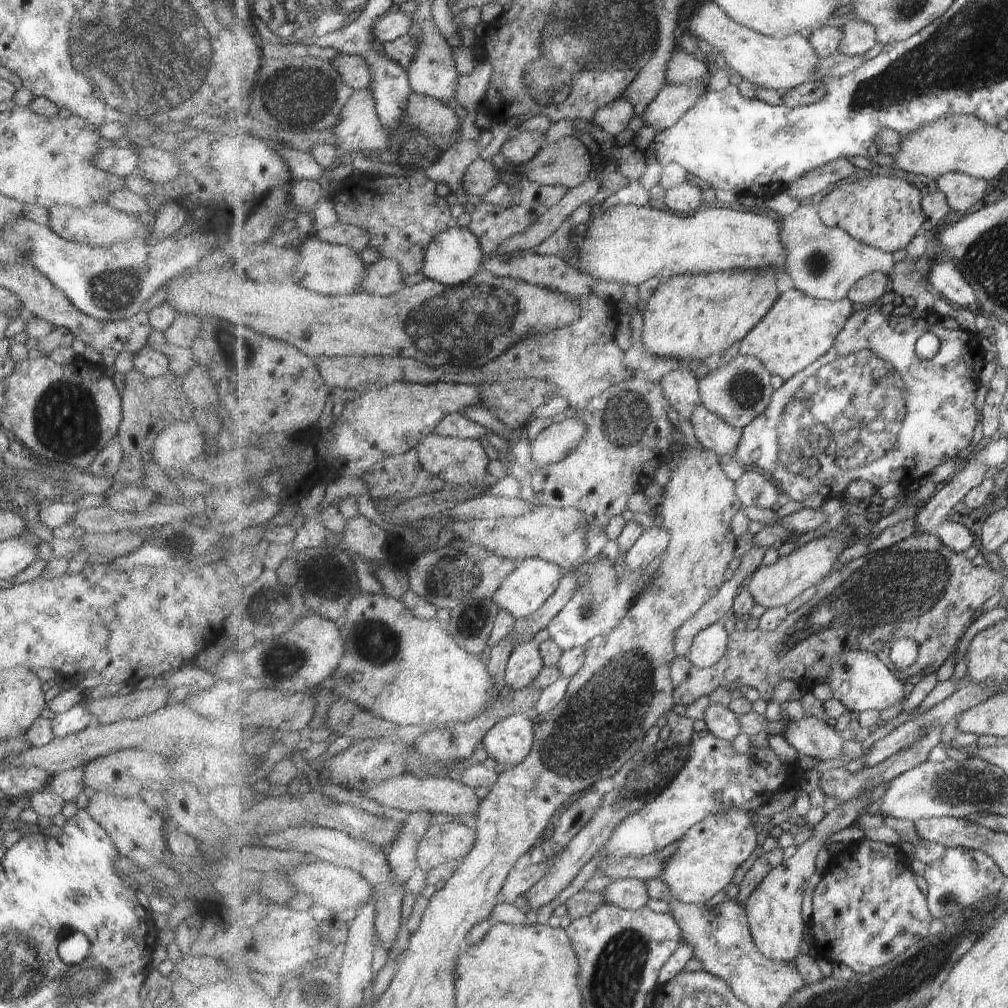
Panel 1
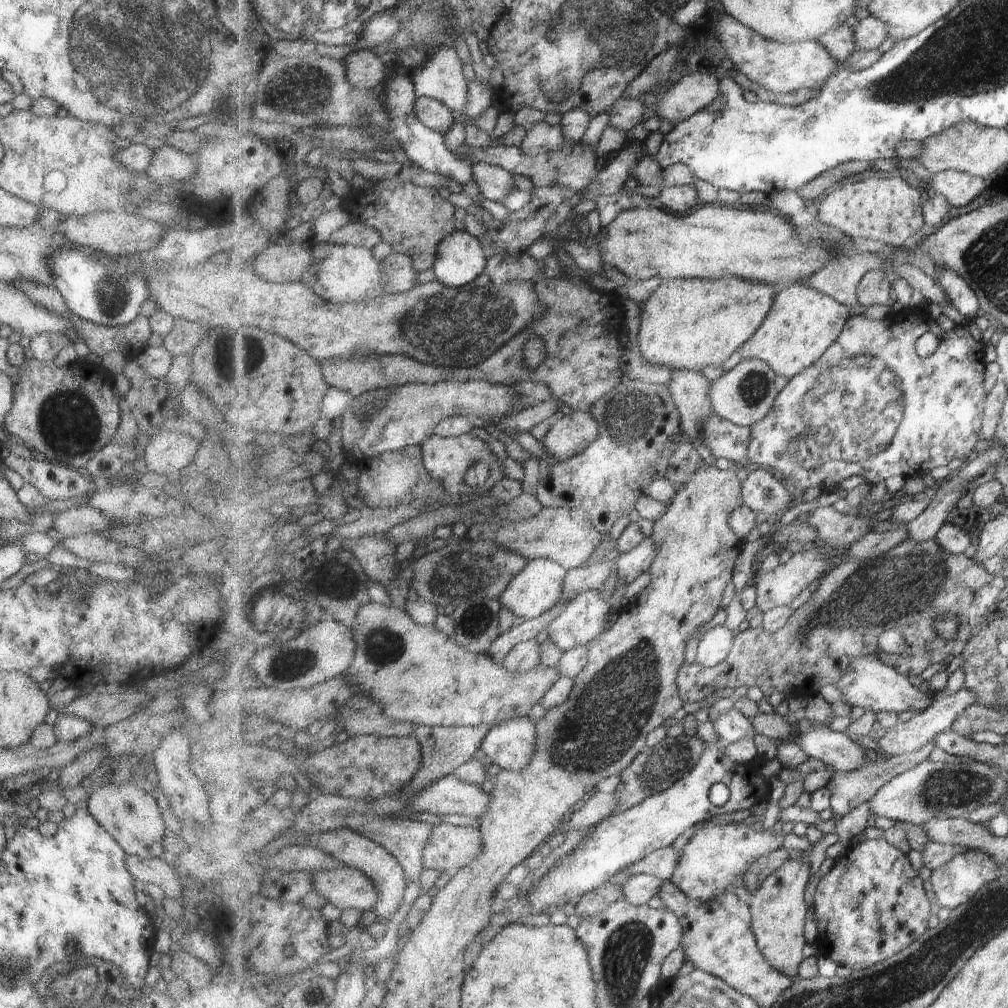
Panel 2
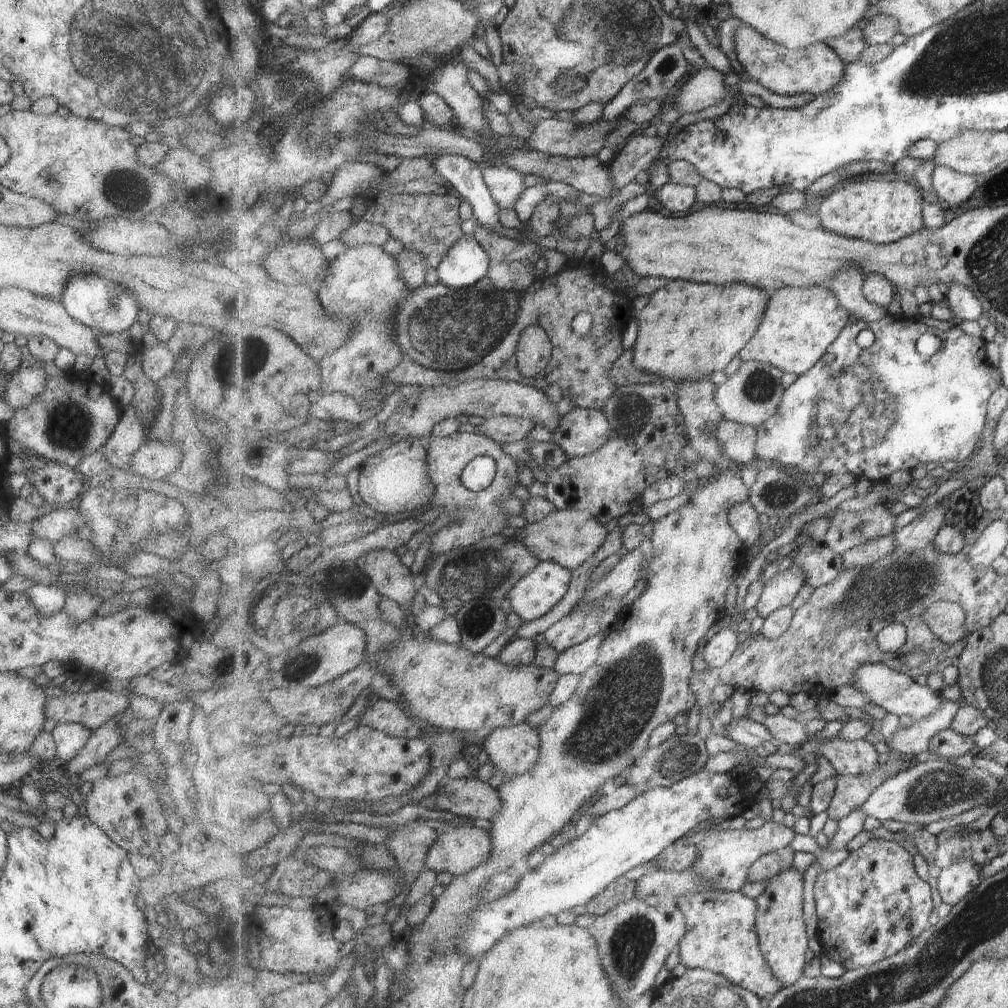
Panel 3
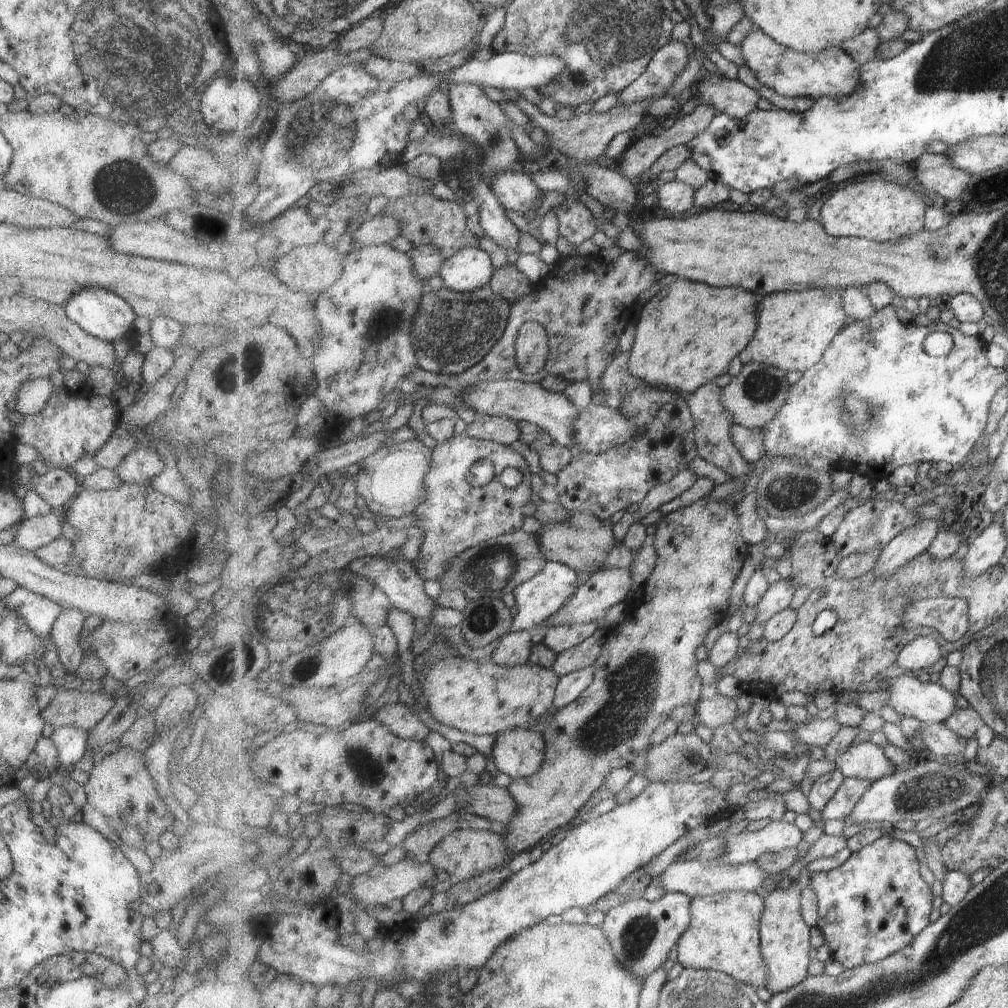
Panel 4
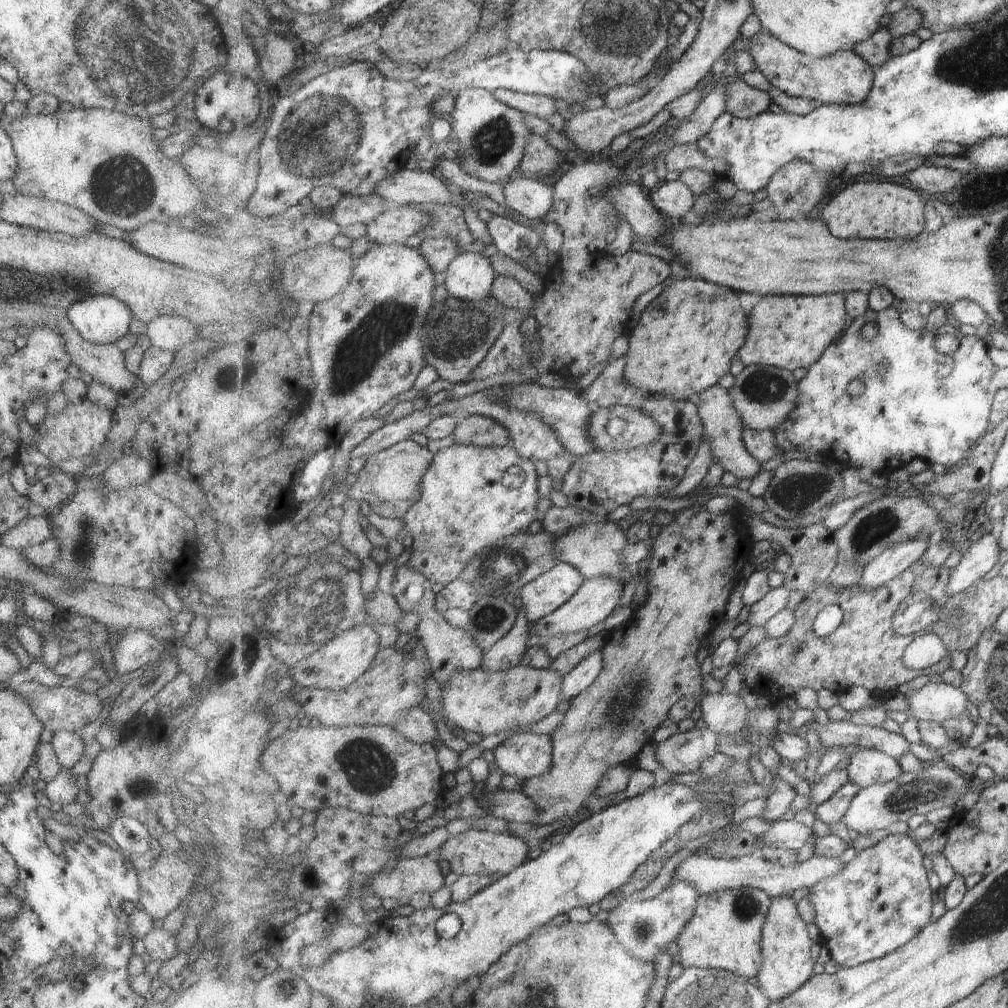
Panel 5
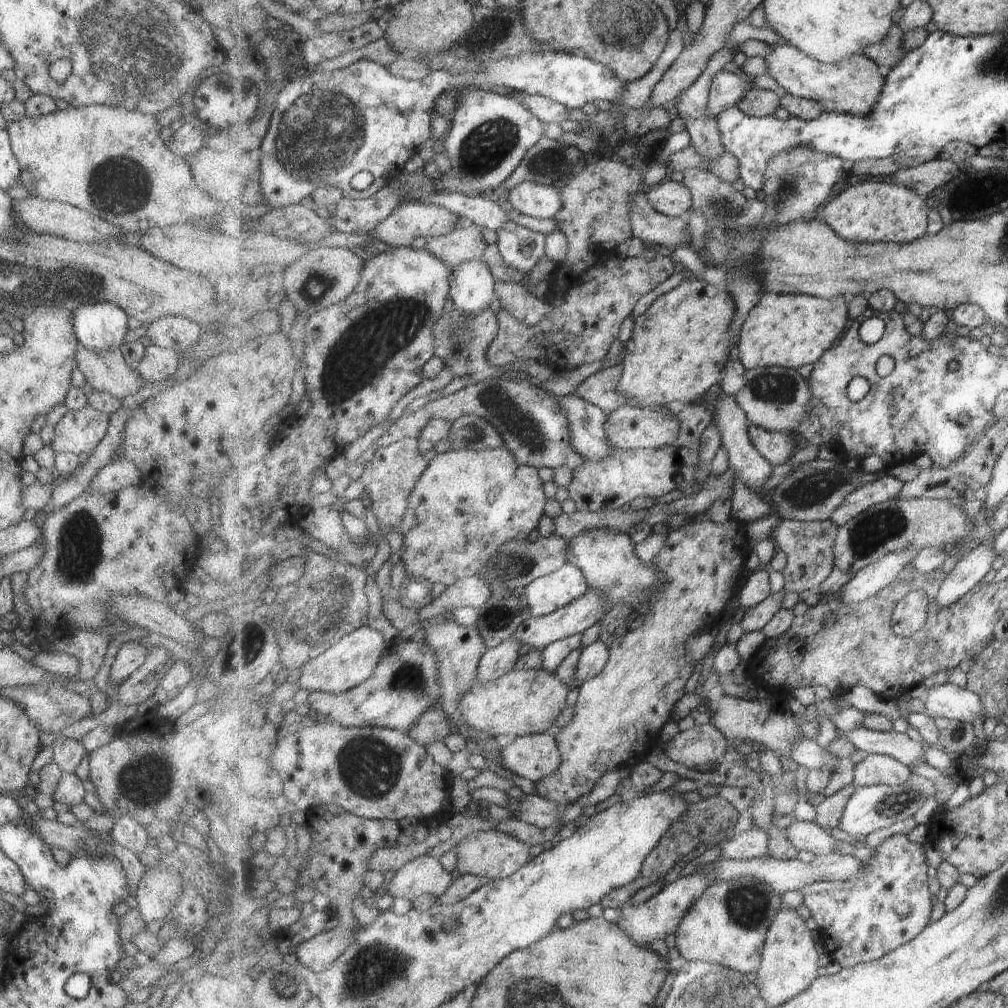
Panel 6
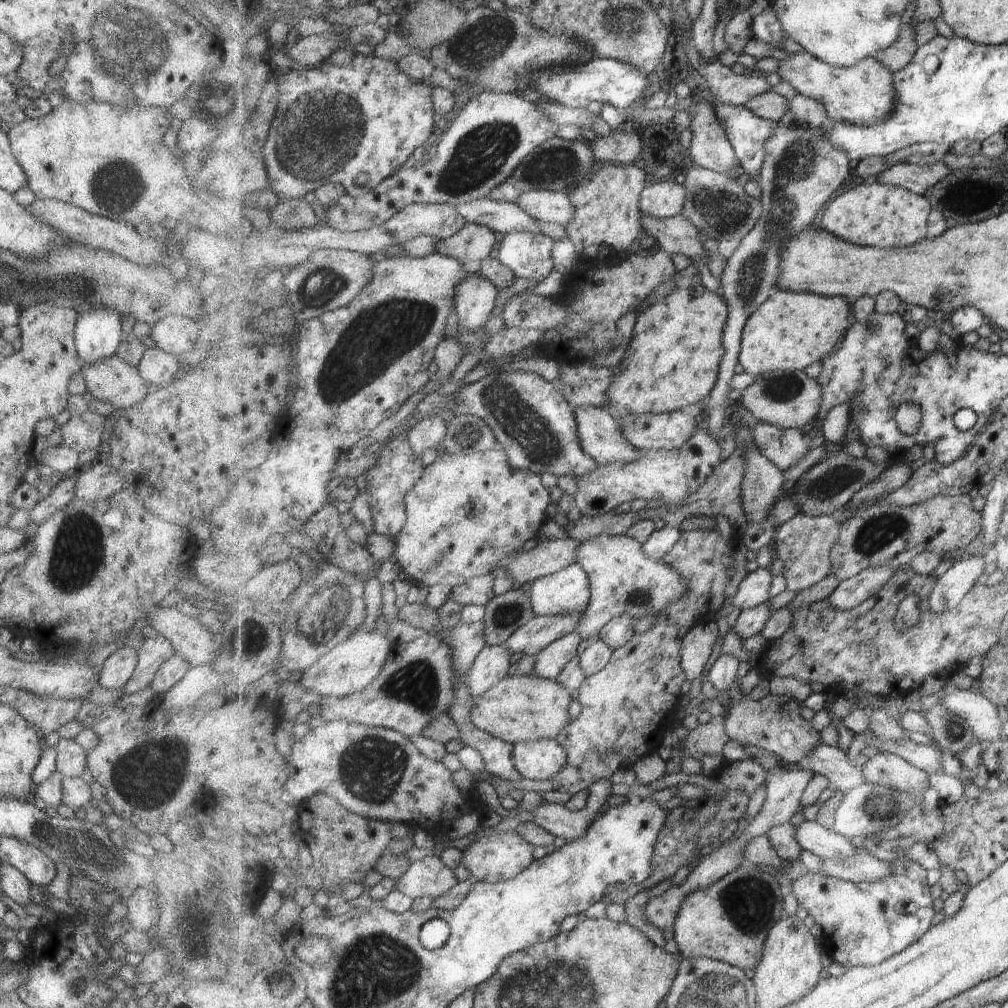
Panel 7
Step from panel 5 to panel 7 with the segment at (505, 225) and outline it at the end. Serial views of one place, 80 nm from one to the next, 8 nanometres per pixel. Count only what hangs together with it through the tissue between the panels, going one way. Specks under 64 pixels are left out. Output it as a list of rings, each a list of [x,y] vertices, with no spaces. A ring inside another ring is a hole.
[[[527,229],[520,231],[513,231],[504,236],[504,239],[498,244],[498,259],[507,268],[510,268],[517,277],[535,278],[538,283],[554,268],[554,260],[552,257],[552,246],[554,240],[548,235],[542,233],[532,233]]]

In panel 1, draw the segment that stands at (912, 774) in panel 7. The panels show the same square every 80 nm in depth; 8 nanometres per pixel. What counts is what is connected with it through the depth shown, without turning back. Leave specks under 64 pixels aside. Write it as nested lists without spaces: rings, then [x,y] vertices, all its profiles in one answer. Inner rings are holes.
[[[803,716],[791,721],[784,737],[802,755],[837,758],[843,754],[845,740],[837,734],[835,727],[817,717]]]

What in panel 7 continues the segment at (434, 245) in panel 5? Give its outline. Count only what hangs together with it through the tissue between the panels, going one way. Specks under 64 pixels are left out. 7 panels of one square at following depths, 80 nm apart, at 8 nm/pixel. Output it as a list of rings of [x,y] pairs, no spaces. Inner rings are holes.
[[[467,223],[448,239],[440,239],[438,252],[460,263],[484,261],[497,247],[495,231],[477,223]]]

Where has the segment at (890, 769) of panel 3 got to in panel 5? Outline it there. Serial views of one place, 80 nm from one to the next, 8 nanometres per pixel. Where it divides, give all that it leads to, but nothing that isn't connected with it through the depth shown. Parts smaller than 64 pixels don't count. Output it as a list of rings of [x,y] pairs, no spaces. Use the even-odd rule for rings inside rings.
[[[849,781],[843,785],[827,802],[816,808],[817,818],[824,824],[833,824],[844,820],[853,799],[863,790],[856,782]]]

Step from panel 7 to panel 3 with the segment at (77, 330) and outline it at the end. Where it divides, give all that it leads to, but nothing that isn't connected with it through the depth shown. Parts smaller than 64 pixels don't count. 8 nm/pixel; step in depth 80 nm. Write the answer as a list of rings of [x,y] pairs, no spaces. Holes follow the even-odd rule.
[[[95,273],[72,274],[63,287],[60,303],[65,312],[77,322],[92,328],[96,333],[118,333],[136,321],[138,302],[123,285],[100,277]]]

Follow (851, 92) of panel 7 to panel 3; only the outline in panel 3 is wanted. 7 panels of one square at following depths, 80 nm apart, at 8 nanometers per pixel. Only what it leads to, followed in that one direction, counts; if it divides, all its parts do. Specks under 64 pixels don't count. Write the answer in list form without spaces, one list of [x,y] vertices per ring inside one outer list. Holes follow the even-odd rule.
[[[742,23],[734,32],[734,48],[738,62],[749,79],[760,82],[767,90],[778,95],[811,93],[815,96],[834,89],[844,81],[847,66],[844,60],[825,43],[792,49],[765,38],[761,31]]]

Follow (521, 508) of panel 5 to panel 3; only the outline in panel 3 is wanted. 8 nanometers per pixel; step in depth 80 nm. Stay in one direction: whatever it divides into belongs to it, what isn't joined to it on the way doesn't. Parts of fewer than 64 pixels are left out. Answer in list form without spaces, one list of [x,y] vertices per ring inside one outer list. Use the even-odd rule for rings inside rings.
[[[459,431],[448,437],[436,437],[432,435],[426,441],[428,449],[428,467],[430,468],[431,482],[436,486],[436,495],[432,502],[433,506],[441,506],[442,508],[457,508],[464,510],[463,513],[454,515],[449,511],[446,515],[454,517],[458,520],[458,524],[451,524],[441,528],[435,537],[432,538],[429,548],[429,557],[447,553],[453,549],[467,548],[468,546],[477,544],[480,540],[492,537],[493,535],[506,534],[505,524],[510,516],[505,513],[497,504],[499,500],[511,497],[511,488],[520,485],[519,482],[519,462],[515,458],[505,454],[503,448],[498,442],[477,432]],[[488,456],[495,459],[497,465],[497,474],[493,484],[489,488],[482,491],[472,491],[465,488],[462,483],[462,474],[465,467],[477,457]]]

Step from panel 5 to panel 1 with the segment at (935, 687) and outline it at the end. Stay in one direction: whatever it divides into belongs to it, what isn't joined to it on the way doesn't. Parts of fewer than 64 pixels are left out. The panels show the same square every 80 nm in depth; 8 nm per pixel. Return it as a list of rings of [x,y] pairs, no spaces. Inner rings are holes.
[[[853,652],[840,654],[832,666],[827,685],[832,698],[839,700],[849,711],[879,711],[892,707],[905,696],[904,681],[872,652]]]

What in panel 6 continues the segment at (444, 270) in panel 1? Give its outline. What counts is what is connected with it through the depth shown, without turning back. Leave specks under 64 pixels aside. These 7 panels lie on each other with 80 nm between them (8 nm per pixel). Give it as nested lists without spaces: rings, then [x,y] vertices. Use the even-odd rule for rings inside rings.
[[[483,259],[465,261],[453,268],[450,298],[466,315],[484,312],[496,296],[496,280]]]

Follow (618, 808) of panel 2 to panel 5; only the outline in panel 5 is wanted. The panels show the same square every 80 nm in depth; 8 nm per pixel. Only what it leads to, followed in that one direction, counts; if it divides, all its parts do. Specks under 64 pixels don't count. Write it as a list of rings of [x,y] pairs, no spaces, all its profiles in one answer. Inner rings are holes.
[[[707,727],[693,728],[658,743],[655,758],[661,767],[675,776],[697,771],[703,760],[713,758],[717,752],[717,733]]]

